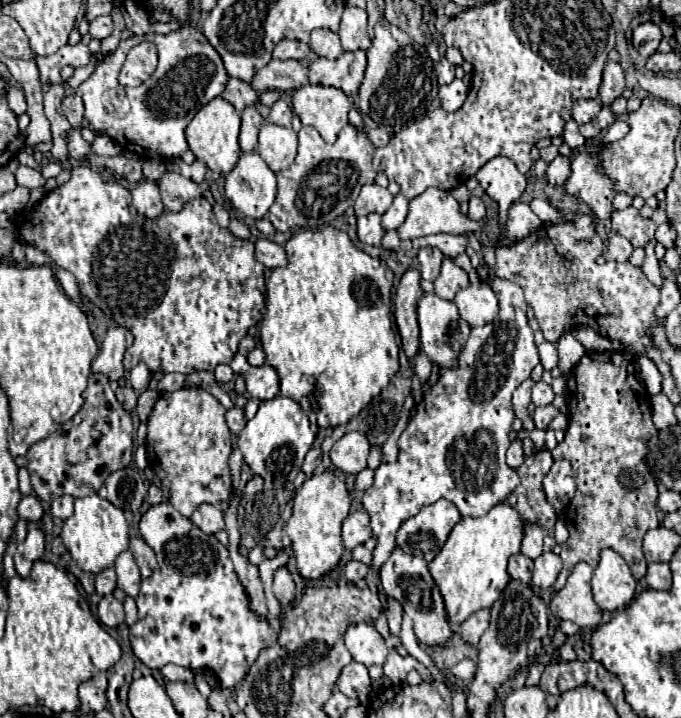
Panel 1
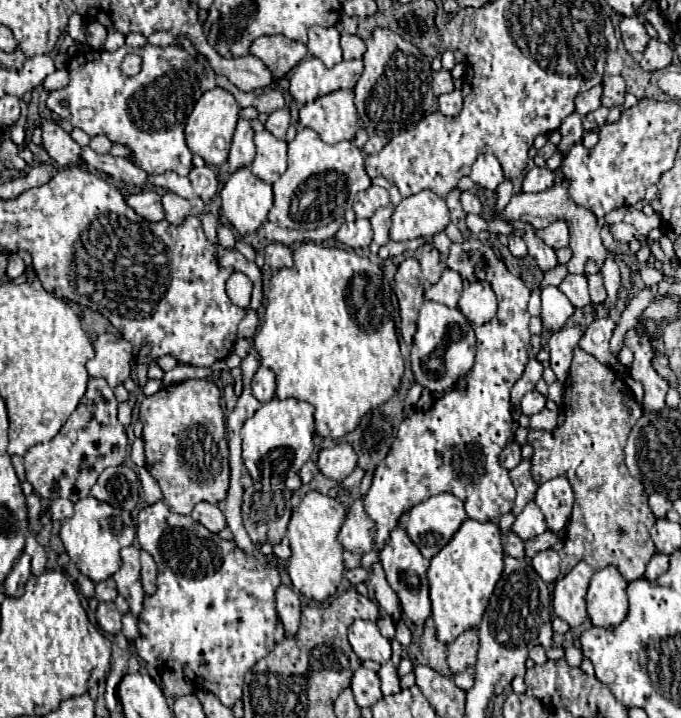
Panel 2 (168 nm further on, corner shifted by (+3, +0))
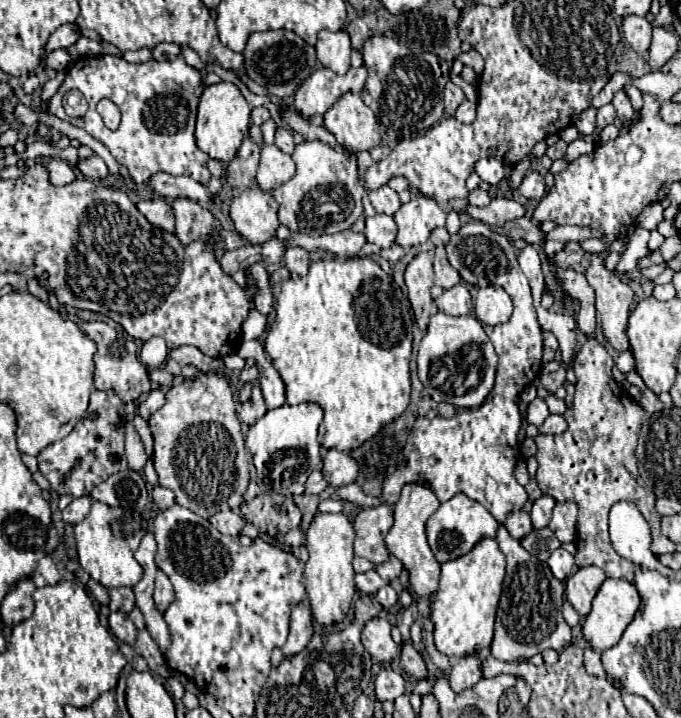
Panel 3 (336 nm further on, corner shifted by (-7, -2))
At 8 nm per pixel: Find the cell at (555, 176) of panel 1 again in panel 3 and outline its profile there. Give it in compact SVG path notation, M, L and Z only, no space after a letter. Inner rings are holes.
M527 171L519 185L519 193L527 199L541 199L545 195L545 181L537 171Z

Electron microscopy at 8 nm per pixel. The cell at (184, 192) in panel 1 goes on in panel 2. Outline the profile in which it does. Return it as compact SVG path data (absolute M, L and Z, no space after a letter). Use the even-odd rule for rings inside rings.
M171 191L163 195L163 209L165 209L165 219L173 225L183 223L187 215L201 215L205 211L205 203L201 199L183 199Z

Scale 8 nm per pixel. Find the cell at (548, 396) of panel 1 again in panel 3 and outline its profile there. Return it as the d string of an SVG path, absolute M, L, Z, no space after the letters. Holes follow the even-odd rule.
M533 399L527 407L527 423L533 423L535 427L543 425L543 421L549 417L549 409L543 399Z

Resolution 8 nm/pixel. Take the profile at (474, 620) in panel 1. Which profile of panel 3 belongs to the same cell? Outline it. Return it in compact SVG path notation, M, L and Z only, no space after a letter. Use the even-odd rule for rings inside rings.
M477 653L457 659L453 669L449 671L449 685L455 693L463 693L463 689L477 685L479 679L481 679L481 661Z

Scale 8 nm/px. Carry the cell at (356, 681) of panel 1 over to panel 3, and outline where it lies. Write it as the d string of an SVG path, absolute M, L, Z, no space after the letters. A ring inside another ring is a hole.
M381 669L381 673L375 679L375 693L379 701L397 699L405 693L405 677L391 669Z

